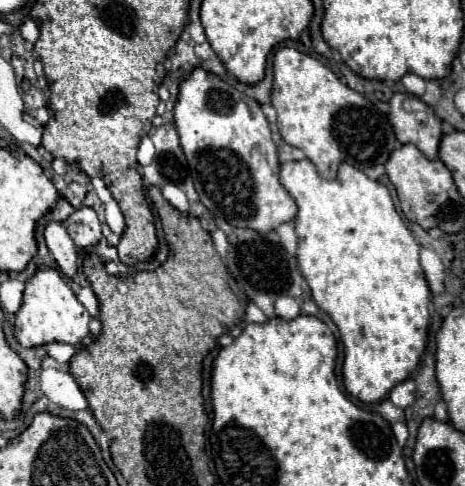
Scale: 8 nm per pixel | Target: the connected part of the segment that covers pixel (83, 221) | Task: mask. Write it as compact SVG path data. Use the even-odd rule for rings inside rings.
M87 206L75 210L75 212L63 222L63 226L65 226L67 232L71 234L73 242L75 242L79 248L83 248L83 250L99 244L99 240L101 240L101 236L103 236L103 234L101 234L101 222L99 222L95 210L93 210L93 208L87 208Z

